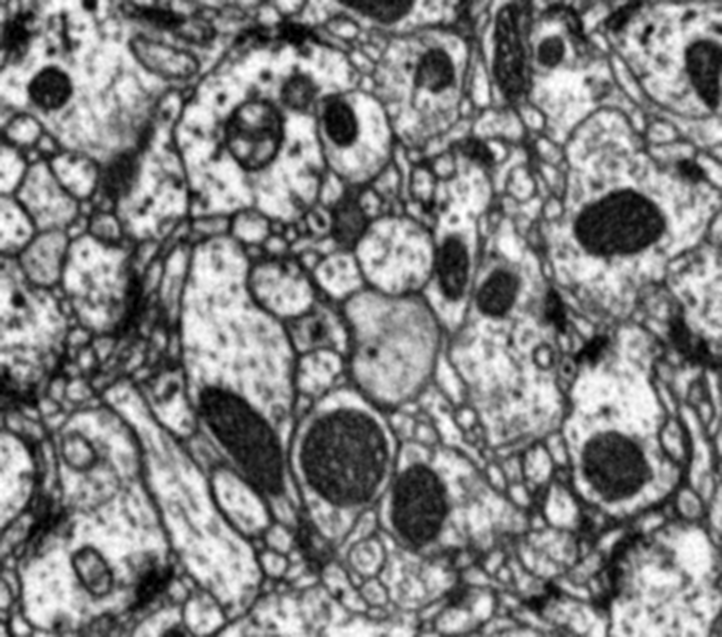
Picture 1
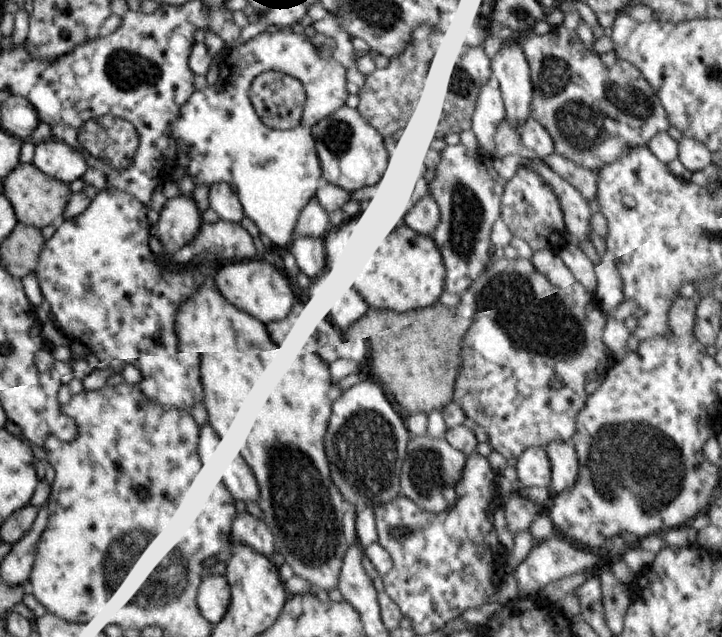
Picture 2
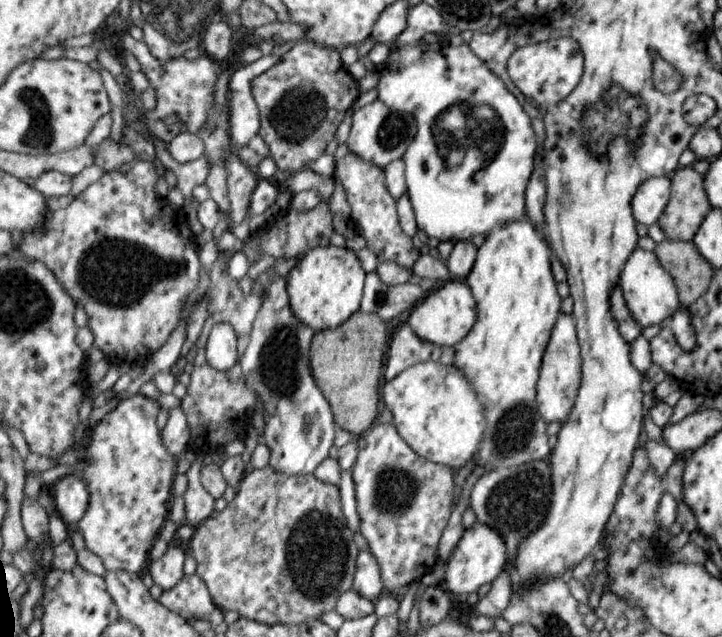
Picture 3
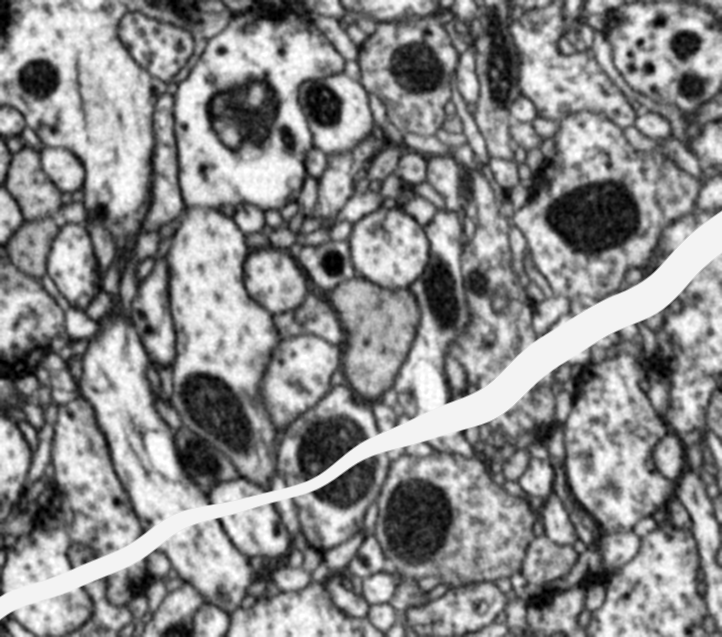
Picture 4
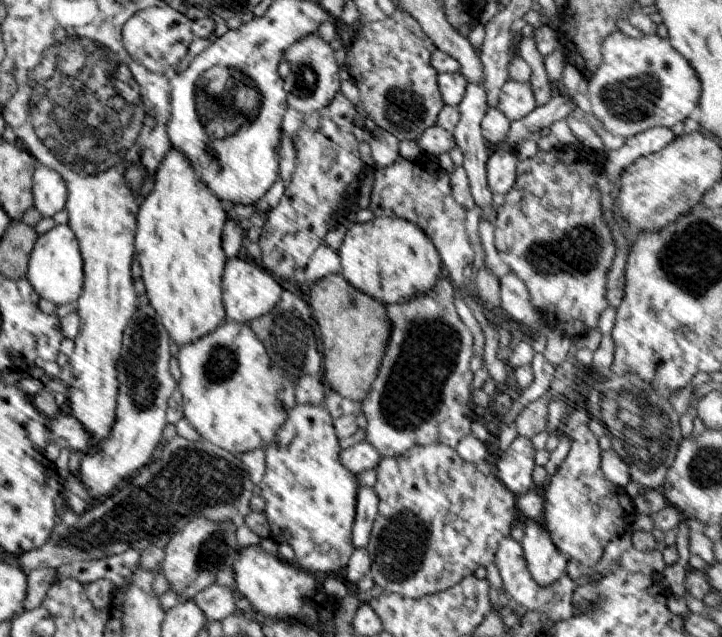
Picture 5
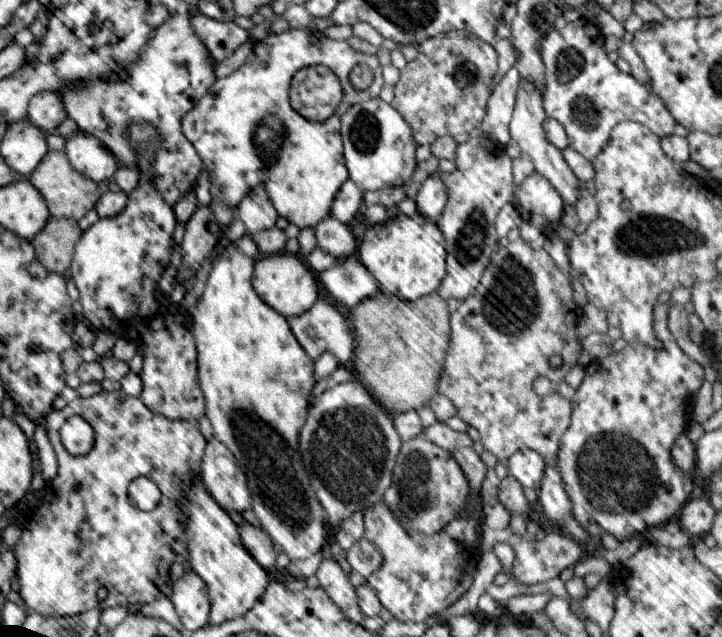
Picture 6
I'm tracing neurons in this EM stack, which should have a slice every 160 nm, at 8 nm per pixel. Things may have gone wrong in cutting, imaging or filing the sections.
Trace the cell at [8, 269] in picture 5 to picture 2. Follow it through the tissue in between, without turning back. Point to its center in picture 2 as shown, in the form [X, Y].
[20, 253]

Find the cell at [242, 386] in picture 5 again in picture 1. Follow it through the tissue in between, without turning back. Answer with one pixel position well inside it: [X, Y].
[314, 375]

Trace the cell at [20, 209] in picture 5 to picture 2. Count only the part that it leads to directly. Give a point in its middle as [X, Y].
[40, 201]

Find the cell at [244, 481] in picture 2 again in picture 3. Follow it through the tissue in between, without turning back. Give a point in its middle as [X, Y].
[480, 555]

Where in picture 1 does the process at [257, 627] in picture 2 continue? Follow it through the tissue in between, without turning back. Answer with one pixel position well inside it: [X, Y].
[222, 561]

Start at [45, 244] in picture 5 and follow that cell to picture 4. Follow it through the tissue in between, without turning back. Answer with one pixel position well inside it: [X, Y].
[73, 264]

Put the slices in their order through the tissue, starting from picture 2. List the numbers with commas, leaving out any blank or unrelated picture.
2, 6, 1, 4, 3, 5

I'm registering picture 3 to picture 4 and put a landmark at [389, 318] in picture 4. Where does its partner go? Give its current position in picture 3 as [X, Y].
[324, 357]

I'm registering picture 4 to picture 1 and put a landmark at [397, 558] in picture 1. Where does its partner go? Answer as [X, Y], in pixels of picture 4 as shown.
[400, 563]

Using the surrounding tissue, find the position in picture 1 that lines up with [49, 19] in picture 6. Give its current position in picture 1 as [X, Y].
[32, 36]

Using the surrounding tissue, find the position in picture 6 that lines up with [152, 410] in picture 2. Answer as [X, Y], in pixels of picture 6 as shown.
[160, 412]

